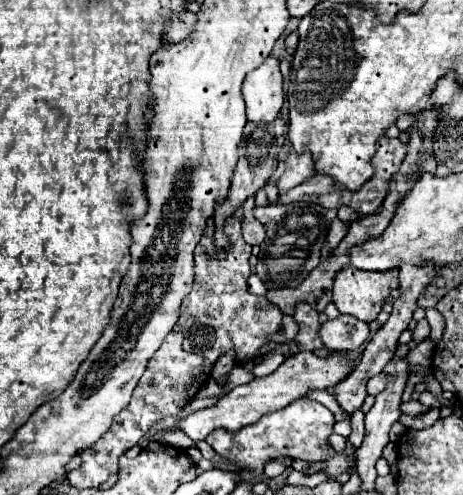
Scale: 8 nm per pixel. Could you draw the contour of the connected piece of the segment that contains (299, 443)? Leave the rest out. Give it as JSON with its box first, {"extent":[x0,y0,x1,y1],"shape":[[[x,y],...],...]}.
{"extent":[206,398,336,474],"shape":[[[300,398],[278,412],[270,412],[262,416],[256,424],[250,424],[234,434],[226,430],[214,430],[214,434],[210,434],[206,442],[216,450],[216,454],[230,458],[238,462],[242,468],[260,474],[264,462],[274,460],[278,456],[300,458],[308,462],[324,460],[328,454],[332,454],[332,448],[328,446],[328,436],[332,434],[334,422],[336,422],[334,414],[324,404],[308,398]]]}

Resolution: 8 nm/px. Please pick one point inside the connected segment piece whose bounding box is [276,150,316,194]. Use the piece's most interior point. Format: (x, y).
(299, 167)

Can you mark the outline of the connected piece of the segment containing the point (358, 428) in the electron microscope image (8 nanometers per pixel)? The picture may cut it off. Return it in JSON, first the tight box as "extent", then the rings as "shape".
{"extent":[350,410,364,448],"shape":[[[356,410],[352,414],[352,434],[350,434],[350,442],[354,448],[358,448],[362,444],[362,438],[364,438],[364,412],[362,410]]]}

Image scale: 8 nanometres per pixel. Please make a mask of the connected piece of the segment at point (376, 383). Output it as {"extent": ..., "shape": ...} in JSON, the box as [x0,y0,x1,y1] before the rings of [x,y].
{"extent":[366,374,390,394],"shape":[[[376,374],[374,378],[370,378],[368,380],[368,386],[366,386],[366,390],[368,390],[368,394],[380,394],[386,386],[388,386],[388,382],[390,382],[390,376],[388,374]]]}

